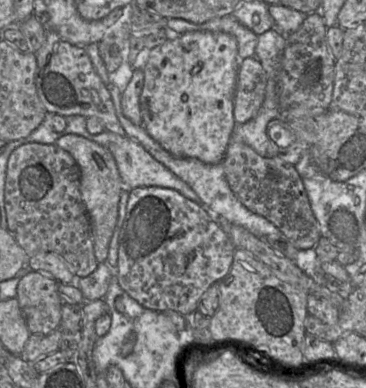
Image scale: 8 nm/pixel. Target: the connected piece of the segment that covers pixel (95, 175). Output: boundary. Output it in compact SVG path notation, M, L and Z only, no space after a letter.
M76 134L61 136L55 145L67 151L80 168L80 193L91 222L95 257L98 263L105 263L110 241L119 222L119 203L123 192L115 159L105 147Z

